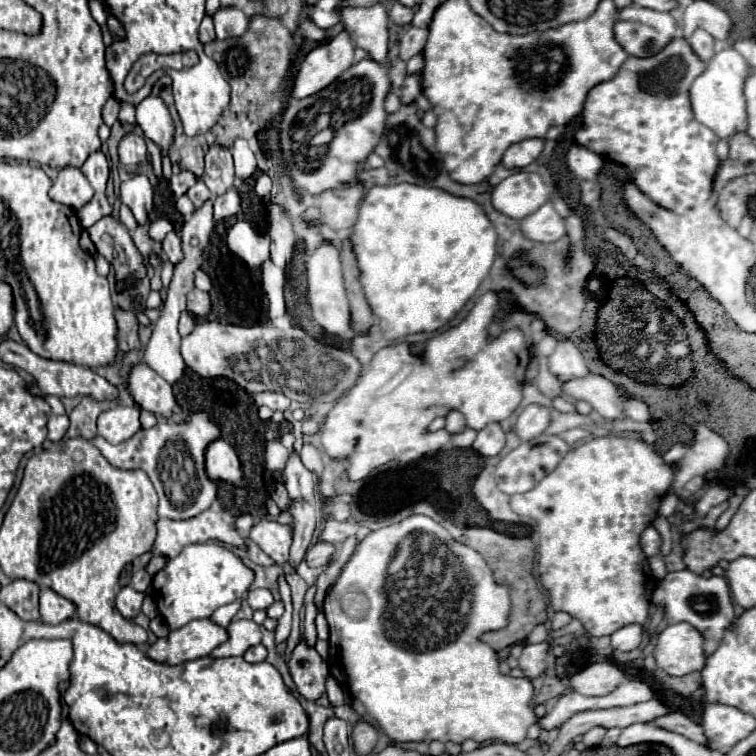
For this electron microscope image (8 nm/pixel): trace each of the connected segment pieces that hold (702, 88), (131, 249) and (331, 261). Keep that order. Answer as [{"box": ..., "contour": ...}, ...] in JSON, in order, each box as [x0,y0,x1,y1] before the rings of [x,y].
[{"box":[690,50,752,138],"contour":[[[722,50],[718,52],[706,66],[706,72],[698,76],[690,88],[692,98],[692,110],[698,122],[710,126],[720,138],[730,138],[734,134],[746,132],[748,128],[748,114],[746,114],[746,96],[744,96],[744,84],[750,76],[752,68],[750,64],[734,50]]]},{"box":[88,216,144,282],"contour":[[[112,216],[100,218],[96,224],[92,224],[88,228],[88,234],[90,234],[90,240],[94,242],[96,250],[112,266],[116,266],[118,282],[128,274],[136,274],[138,278],[144,276],[142,256],[136,250],[124,224],[120,224],[116,218],[112,218]]]},{"box":[306,244,350,334],"contour":[[[324,244],[312,256],[306,258],[306,274],[308,274],[308,302],[312,308],[312,318],[330,334],[346,334],[350,332],[350,306],[344,290],[342,280],[342,266],[340,266],[340,252],[338,248]]]}]

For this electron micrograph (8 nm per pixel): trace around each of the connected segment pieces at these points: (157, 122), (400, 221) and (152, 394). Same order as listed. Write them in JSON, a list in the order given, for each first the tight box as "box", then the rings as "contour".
[{"box":[136,94,174,150],"contour":[[[150,94],[136,106],[136,122],[150,140],[154,140],[160,148],[168,150],[172,142],[174,124],[168,114],[168,108],[158,96]]]},{"box":[352,182,496,340],"contour":[[[408,182],[374,186],[366,192],[360,204],[358,222],[352,228],[352,242],[360,266],[362,290],[388,340],[418,332],[434,332],[444,326],[476,292],[496,256],[494,226],[490,226],[482,206],[442,188]]]},{"box":[128,364,178,420],"contour":[[[146,364],[132,366],[128,380],[130,392],[142,410],[158,414],[162,416],[162,420],[170,420],[176,414],[178,404],[172,386],[164,378],[160,378],[154,370],[150,370]]]}]

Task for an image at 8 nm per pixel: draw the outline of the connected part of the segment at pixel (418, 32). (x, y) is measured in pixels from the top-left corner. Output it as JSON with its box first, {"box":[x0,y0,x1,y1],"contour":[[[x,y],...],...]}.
{"box":[400,28,428,60],"contour":[[[408,28],[408,32],[400,38],[400,58],[408,60],[414,54],[422,52],[428,38],[428,28]]]}

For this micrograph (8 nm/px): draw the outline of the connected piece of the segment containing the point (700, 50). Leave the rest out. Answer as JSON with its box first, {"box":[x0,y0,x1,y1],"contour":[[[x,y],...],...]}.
{"box":[688,28,714,62],"contour":[[[698,28],[698,30],[688,38],[688,42],[690,42],[690,46],[694,48],[694,52],[696,52],[704,62],[708,62],[708,60],[714,56],[714,38],[712,38],[706,30]]]}

